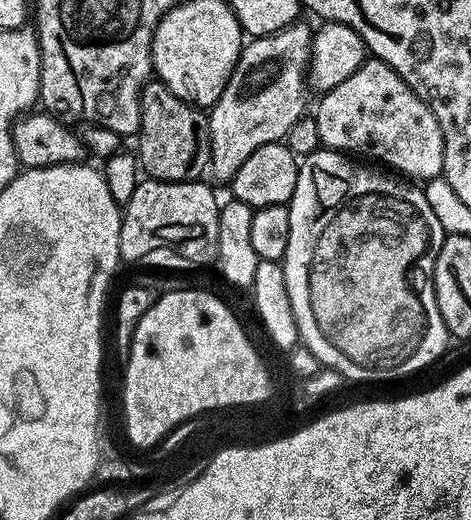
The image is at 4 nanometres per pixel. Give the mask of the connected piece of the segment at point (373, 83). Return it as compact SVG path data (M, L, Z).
M365 60L349 78L319 99L314 118L323 148L345 155L361 153L373 157L389 165L384 166L389 170L397 169L392 171L420 183L443 174L444 136L434 111L386 62Z

